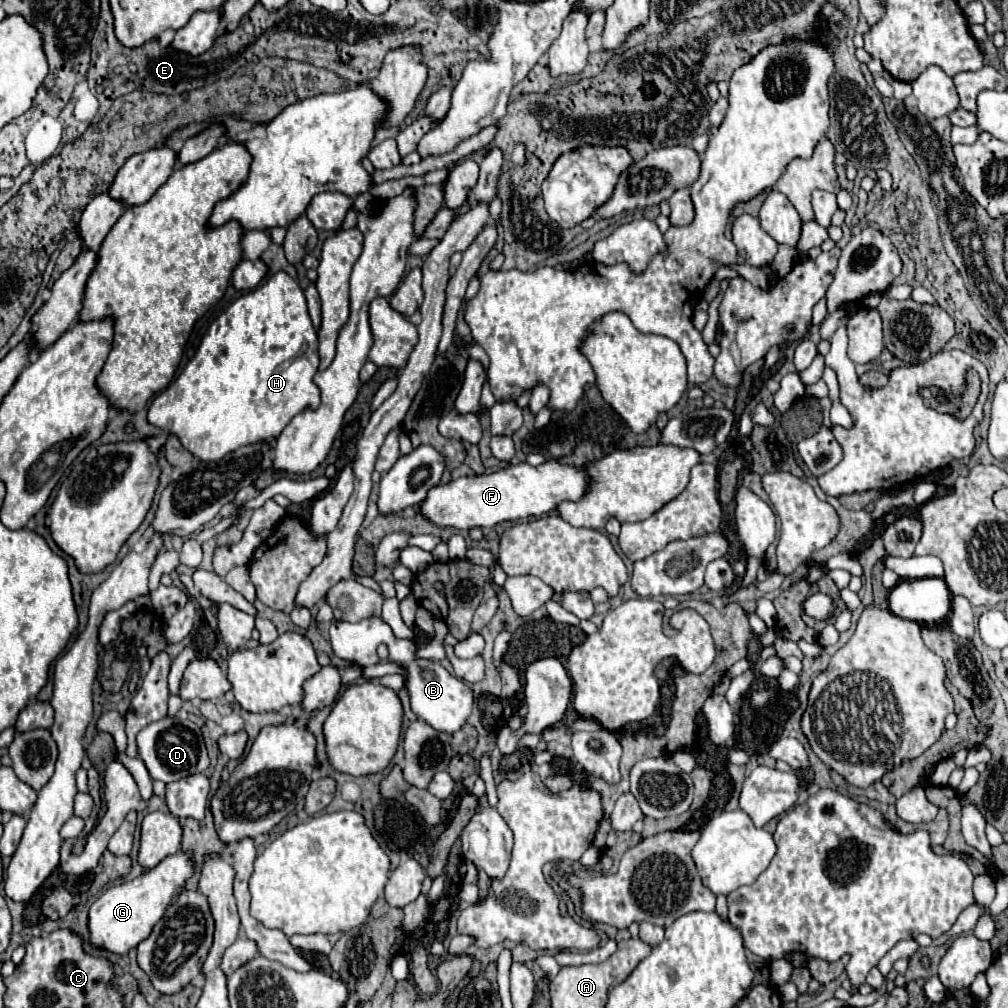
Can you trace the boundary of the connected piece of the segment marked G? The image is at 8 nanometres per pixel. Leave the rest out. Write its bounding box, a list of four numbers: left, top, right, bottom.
[90,852,194,954]

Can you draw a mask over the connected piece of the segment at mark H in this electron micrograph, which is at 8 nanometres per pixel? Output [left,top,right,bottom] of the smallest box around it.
[148,270,320,460]

